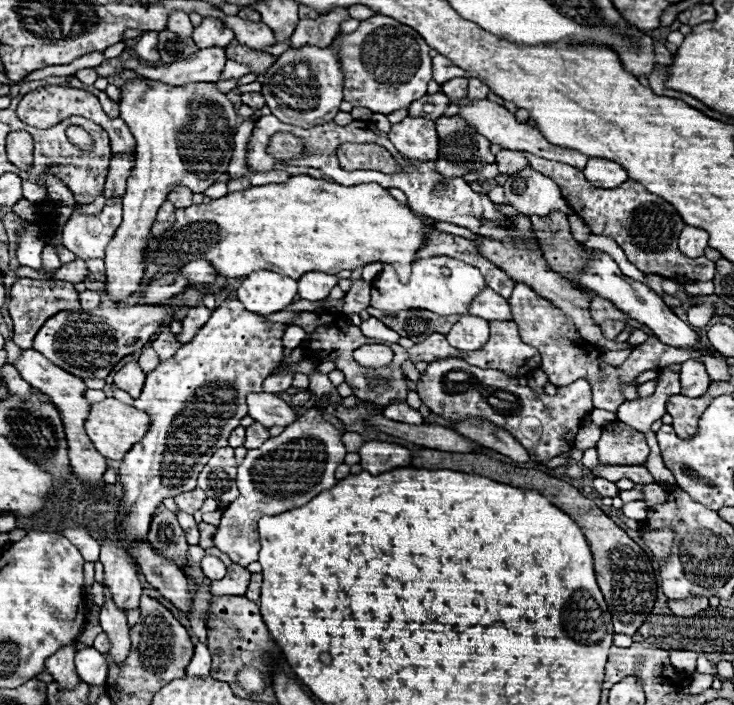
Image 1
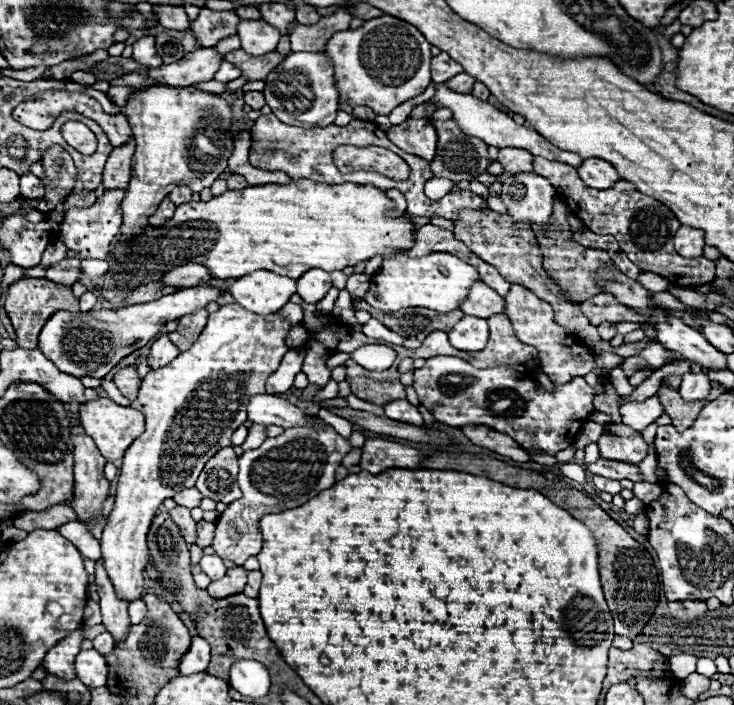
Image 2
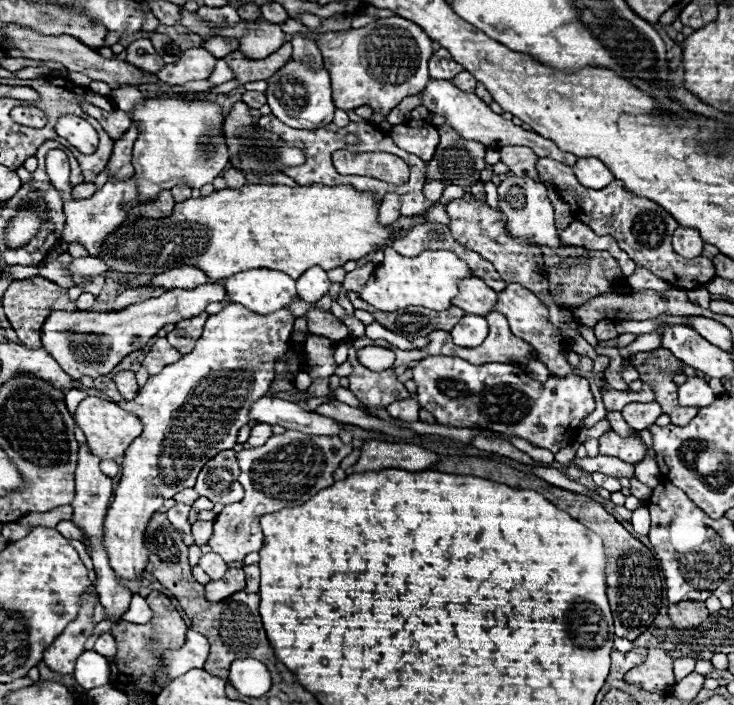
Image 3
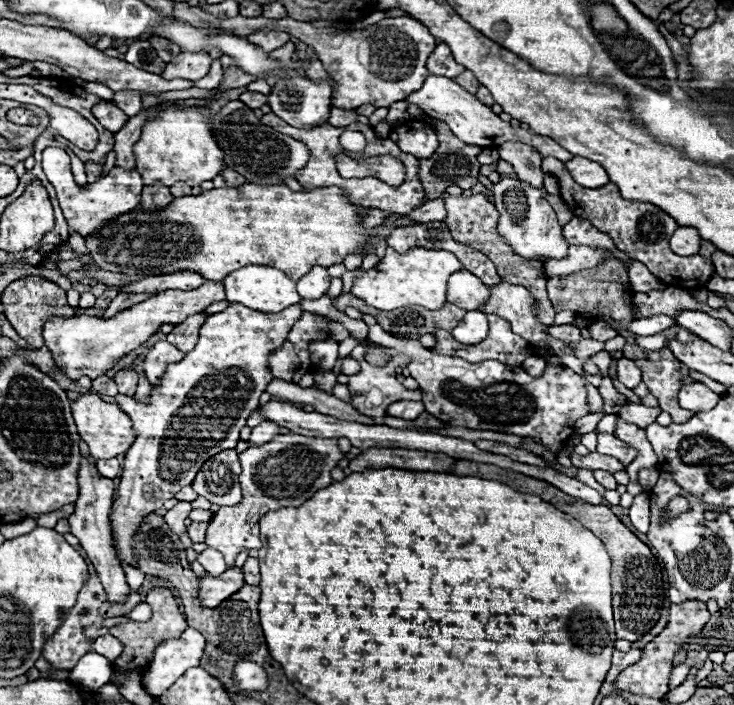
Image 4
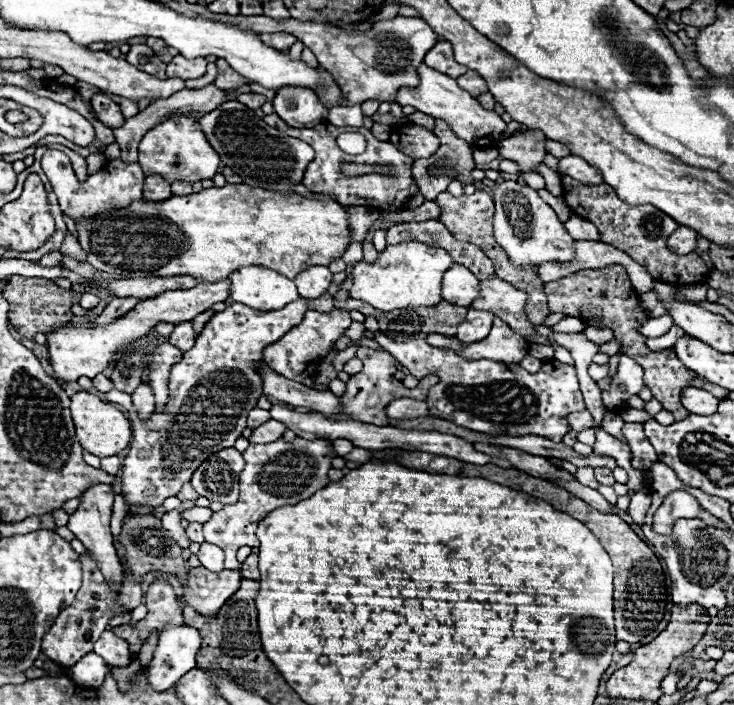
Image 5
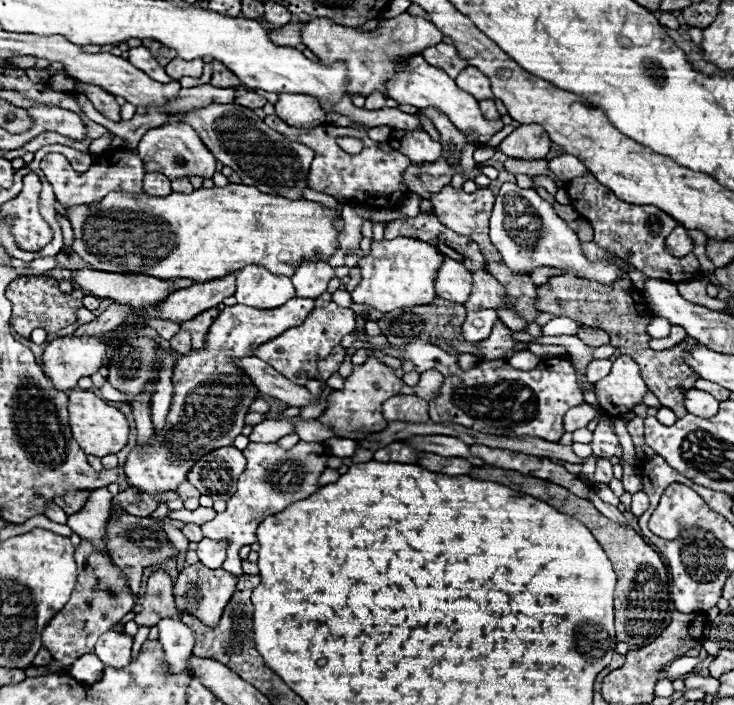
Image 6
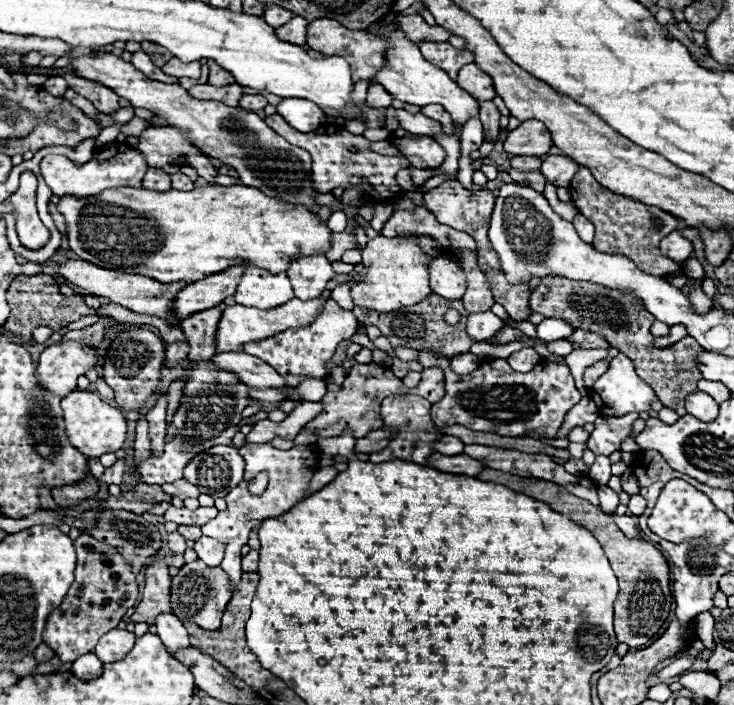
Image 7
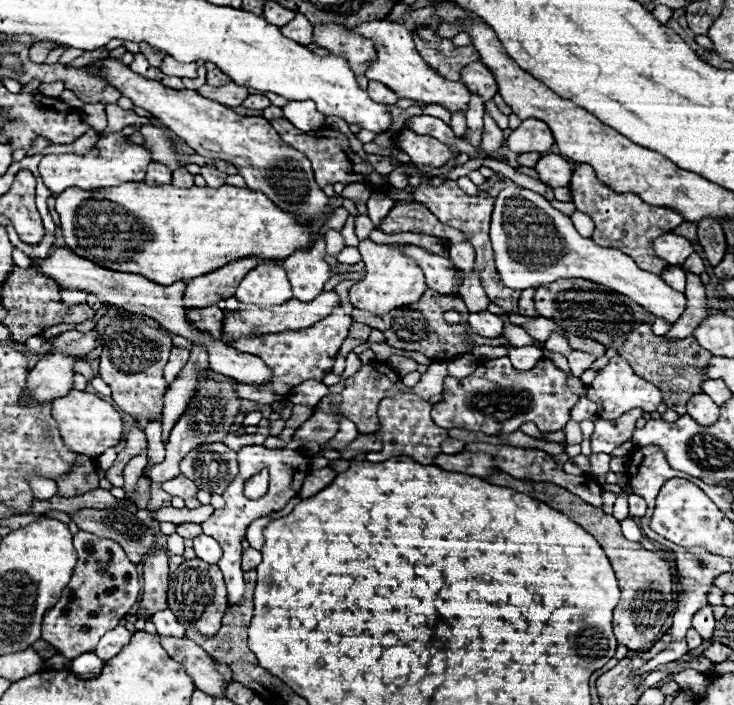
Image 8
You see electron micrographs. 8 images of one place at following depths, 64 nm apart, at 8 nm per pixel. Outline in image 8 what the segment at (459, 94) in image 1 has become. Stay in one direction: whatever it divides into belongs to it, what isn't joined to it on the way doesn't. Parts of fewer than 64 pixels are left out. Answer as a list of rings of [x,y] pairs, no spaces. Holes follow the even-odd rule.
[[[472,62],[472,64],[464,66],[460,78],[462,78],[462,84],[472,94],[478,94],[484,102],[492,100],[494,94],[498,92],[498,86],[496,86],[496,80],[494,80],[492,72],[480,62]]]

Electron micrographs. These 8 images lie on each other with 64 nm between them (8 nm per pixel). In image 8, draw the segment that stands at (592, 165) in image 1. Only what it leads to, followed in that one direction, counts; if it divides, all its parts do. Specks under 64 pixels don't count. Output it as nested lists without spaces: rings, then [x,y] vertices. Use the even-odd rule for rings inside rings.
[[[546,154],[538,160],[536,164],[536,172],[540,174],[540,180],[552,188],[558,186],[568,186],[570,184],[570,176],[572,176],[572,168],[570,162],[558,154]]]

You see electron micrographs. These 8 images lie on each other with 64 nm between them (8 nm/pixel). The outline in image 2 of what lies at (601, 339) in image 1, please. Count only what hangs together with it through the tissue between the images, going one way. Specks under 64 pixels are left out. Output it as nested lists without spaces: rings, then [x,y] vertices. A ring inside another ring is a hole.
[[[464,210],[464,212],[460,212],[460,216],[456,220],[454,236],[458,240],[462,240],[468,248],[472,248],[472,252],[476,256],[480,256],[484,262],[498,268],[498,272],[510,284],[522,284],[522,286],[530,288],[538,298],[550,302],[554,312],[556,312],[554,320],[560,326],[572,330],[578,338],[588,340],[588,344],[594,350],[598,350],[598,352],[614,352],[614,354],[620,354],[620,356],[628,358],[628,356],[632,356],[634,352],[642,350],[648,344],[648,340],[642,340],[638,344],[610,346],[610,342],[600,340],[600,334],[596,332],[596,326],[592,326],[588,322],[588,318],[582,314],[582,310],[578,308],[580,304],[572,304],[572,300],[568,300],[568,296],[564,296],[564,292],[560,292],[560,286],[548,276],[548,272],[544,272],[542,254],[540,254],[540,248],[538,248],[538,242],[536,242],[536,236],[534,236],[530,224],[514,224],[508,214],[498,214],[498,212],[492,212],[492,210]]]

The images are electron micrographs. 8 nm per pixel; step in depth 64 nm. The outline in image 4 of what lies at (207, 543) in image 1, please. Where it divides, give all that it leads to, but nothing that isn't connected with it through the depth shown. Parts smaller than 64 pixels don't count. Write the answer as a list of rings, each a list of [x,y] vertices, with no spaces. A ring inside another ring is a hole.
[[[192,522],[192,524],[188,526],[188,536],[192,538],[192,542],[204,542],[204,538],[206,538],[206,528],[208,528],[206,522]]]

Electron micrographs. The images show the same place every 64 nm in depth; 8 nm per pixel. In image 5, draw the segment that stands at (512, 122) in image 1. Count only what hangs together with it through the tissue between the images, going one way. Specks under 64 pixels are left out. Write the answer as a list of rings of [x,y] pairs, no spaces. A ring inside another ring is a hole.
[[[420,64],[420,86],[418,88],[402,88],[398,92],[396,98],[398,104],[402,106],[414,106],[416,110],[432,116],[432,118],[440,118],[444,120],[456,136],[460,136],[462,140],[474,144],[474,146],[496,146],[500,140],[510,138],[512,134],[506,132],[506,122],[496,114],[496,112],[488,112],[486,108],[480,106],[480,102],[470,96],[466,90],[462,90],[454,78],[436,72],[432,68],[428,68],[426,64]],[[546,140],[546,152],[556,156],[556,158],[564,158],[564,156],[570,156],[570,150],[560,144],[560,142],[552,142],[552,140]]]

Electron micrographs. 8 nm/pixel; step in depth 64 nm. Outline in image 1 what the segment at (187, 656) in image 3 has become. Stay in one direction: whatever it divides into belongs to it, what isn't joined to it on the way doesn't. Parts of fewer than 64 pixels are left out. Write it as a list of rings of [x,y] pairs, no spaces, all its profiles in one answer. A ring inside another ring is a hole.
[[[196,644],[194,658],[186,668],[186,676],[208,676],[210,674],[210,652],[204,644]]]

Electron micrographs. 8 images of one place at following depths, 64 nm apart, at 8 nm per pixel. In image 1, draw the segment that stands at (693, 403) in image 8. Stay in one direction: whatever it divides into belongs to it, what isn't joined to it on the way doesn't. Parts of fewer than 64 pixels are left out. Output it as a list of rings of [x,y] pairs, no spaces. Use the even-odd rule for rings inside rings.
[[[690,358],[690,360],[682,362],[680,378],[682,378],[682,394],[688,398],[702,396],[710,386],[708,372],[706,372],[702,360],[698,360],[698,358]]]

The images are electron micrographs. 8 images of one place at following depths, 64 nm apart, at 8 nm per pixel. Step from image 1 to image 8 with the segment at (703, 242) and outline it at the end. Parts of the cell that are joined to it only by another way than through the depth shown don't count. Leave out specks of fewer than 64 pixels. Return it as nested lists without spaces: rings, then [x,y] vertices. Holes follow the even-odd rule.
[[[668,232],[654,242],[654,252],[670,266],[682,266],[684,260],[694,252],[694,248],[692,248],[692,242],[686,240],[684,236]]]

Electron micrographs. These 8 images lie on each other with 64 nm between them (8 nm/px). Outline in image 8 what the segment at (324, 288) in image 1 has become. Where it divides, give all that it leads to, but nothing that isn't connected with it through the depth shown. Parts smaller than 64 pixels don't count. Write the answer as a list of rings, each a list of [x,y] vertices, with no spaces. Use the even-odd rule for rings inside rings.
[[[318,240],[310,252],[294,252],[282,262],[282,268],[288,274],[294,298],[302,302],[314,300],[322,292],[324,284],[334,276],[330,264],[324,260],[322,240]]]

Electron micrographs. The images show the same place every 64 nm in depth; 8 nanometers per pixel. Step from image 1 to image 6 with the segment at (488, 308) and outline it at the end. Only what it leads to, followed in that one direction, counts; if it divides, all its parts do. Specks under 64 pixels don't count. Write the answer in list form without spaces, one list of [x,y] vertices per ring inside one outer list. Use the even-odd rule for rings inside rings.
[[[450,258],[444,260],[436,278],[436,294],[456,304],[464,304],[464,300],[468,300],[472,294],[472,274],[464,268],[462,262]]]

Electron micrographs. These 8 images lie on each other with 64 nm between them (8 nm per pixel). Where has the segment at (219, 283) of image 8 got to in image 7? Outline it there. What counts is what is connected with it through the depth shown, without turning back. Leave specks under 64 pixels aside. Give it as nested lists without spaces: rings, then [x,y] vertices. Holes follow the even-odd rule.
[[[232,266],[224,272],[218,272],[216,276],[188,284],[172,302],[172,312],[176,312],[178,320],[184,320],[186,316],[192,316],[192,312],[202,312],[218,306],[228,296],[234,296],[246,268],[248,266]]]

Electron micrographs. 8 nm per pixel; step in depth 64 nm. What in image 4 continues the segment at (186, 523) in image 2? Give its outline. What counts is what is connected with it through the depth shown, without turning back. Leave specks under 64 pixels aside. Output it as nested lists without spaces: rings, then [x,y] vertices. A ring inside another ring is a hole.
[[[179,501],[172,510],[168,510],[168,512],[164,514],[166,524],[168,524],[176,534],[178,534],[180,542],[182,542],[186,548],[190,548],[190,546],[192,546],[192,540],[190,540],[190,536],[186,534],[186,532],[188,532],[188,528],[186,528],[186,524],[184,524],[184,520],[186,520],[186,518],[188,518],[188,514],[190,514],[190,510],[192,510],[190,502]]]

